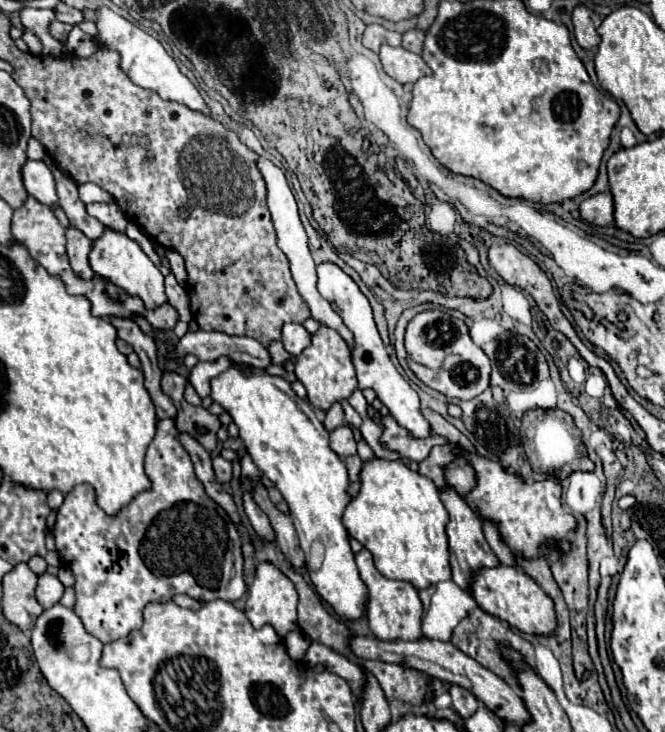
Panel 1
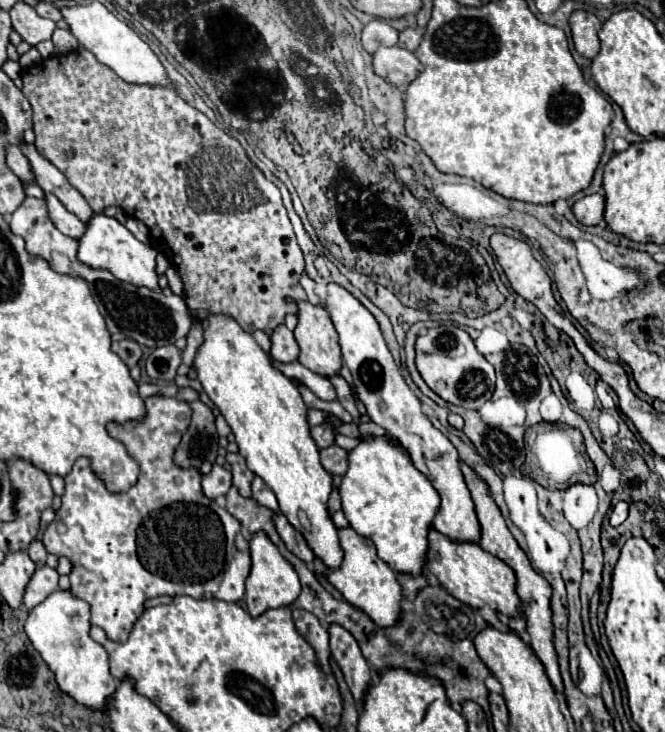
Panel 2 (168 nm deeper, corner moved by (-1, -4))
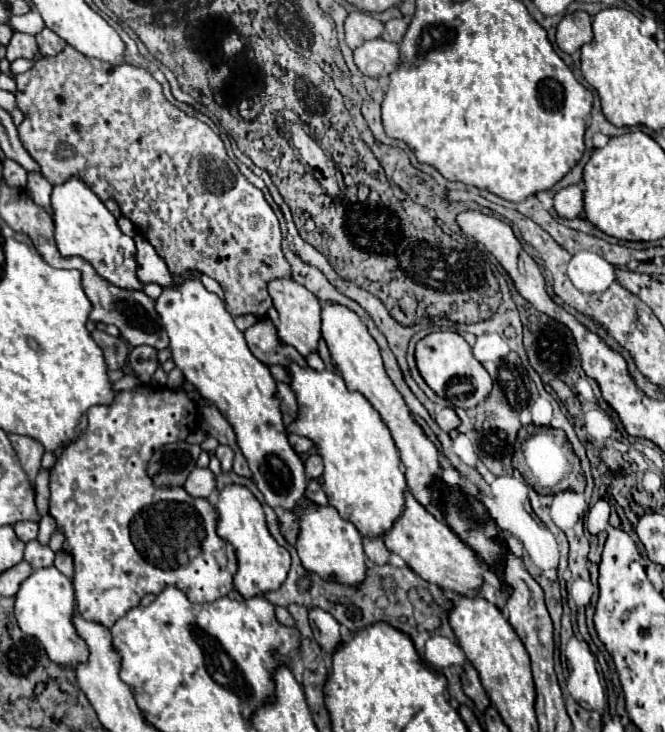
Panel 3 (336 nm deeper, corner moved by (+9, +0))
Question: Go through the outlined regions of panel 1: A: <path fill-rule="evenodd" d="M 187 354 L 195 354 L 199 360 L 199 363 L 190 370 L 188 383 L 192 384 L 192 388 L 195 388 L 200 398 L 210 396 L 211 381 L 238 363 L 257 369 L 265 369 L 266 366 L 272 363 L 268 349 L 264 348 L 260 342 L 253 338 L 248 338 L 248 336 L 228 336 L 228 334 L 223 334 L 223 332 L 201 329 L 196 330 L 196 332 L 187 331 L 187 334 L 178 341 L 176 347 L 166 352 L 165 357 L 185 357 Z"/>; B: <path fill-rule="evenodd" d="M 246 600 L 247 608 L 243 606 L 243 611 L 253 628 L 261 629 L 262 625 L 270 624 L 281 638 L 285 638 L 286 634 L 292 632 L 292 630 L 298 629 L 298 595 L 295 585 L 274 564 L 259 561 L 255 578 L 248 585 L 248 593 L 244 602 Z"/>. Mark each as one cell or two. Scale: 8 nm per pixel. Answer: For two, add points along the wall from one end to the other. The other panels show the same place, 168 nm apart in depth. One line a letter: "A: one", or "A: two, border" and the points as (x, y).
A: two, border (199, 361), (212, 360), (219, 355), (227, 355), (236, 363)
B: one

